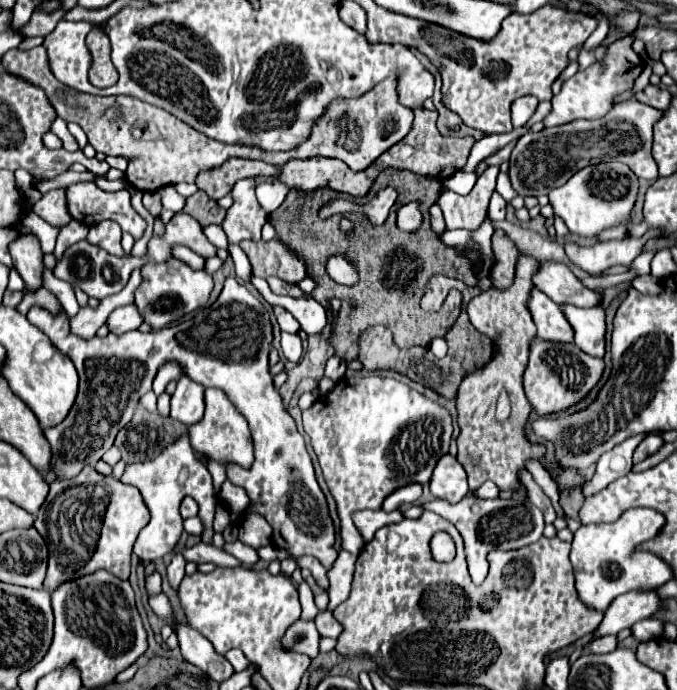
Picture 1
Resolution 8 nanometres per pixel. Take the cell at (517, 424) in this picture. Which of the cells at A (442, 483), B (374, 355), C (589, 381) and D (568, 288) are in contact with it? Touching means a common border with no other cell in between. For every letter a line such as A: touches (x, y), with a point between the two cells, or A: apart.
A: touches (464, 471)
B: touches (472, 323)
C: touches (524, 372)
D: touches (533, 273)

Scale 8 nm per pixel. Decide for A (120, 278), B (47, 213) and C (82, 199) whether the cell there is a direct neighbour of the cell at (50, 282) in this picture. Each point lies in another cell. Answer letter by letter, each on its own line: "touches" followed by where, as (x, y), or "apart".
A: touches (63, 279)
B: apart
C: apart

